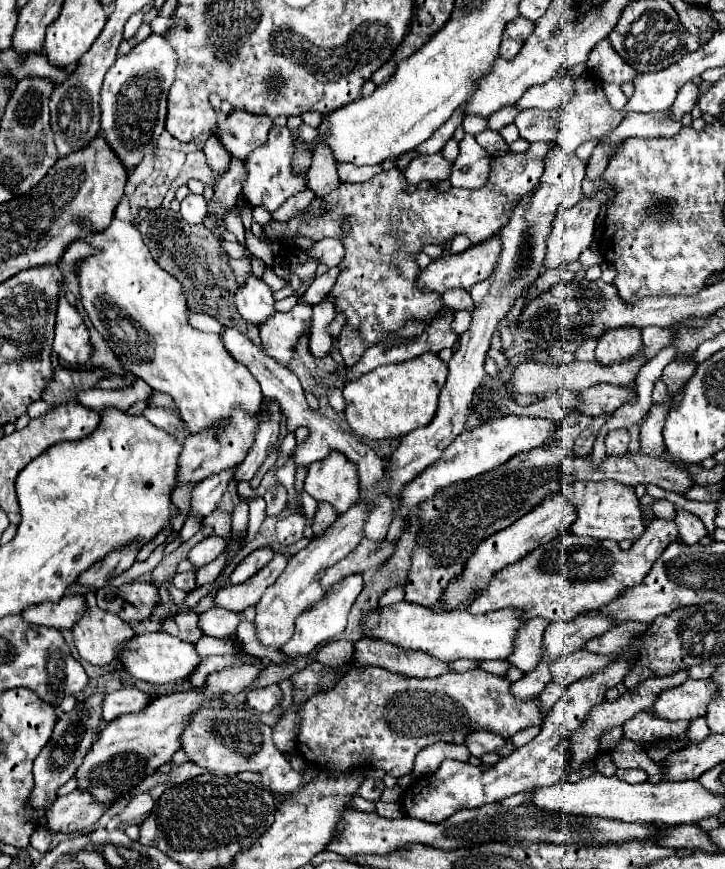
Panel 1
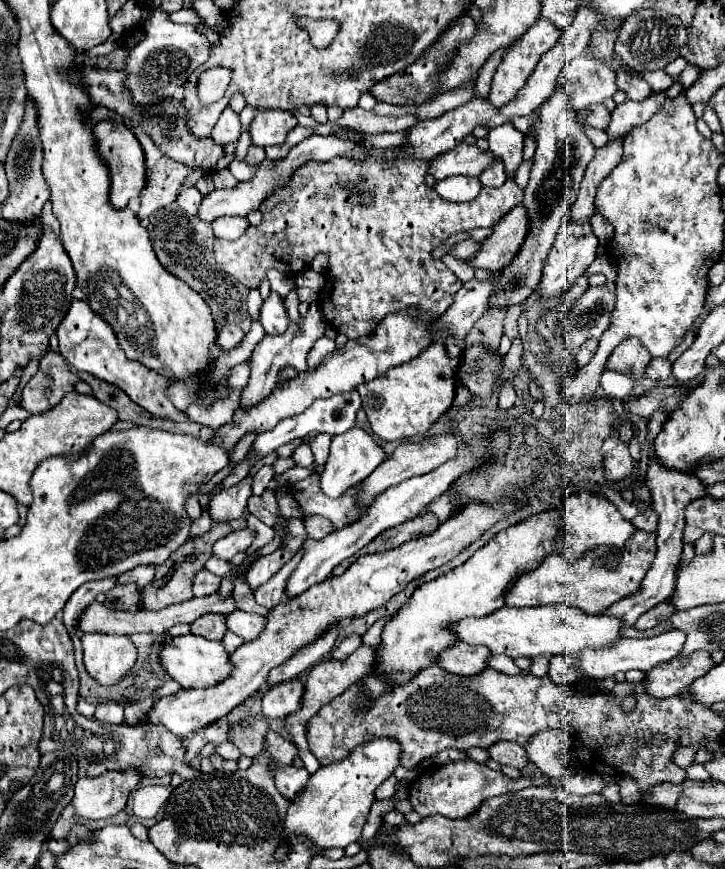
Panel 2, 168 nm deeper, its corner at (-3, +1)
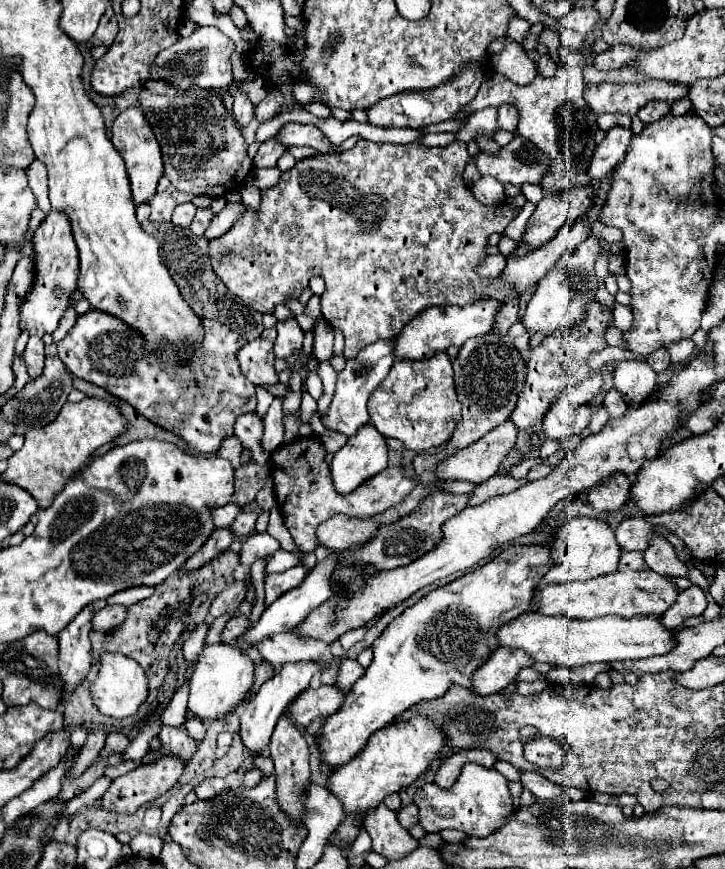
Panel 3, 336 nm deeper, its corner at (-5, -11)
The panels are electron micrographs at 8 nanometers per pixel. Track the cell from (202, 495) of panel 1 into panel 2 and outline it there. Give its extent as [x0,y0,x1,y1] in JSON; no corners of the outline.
[251,390,361,462]

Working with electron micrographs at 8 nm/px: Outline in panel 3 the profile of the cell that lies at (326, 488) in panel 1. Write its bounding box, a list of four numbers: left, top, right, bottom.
[331,424,387,494]

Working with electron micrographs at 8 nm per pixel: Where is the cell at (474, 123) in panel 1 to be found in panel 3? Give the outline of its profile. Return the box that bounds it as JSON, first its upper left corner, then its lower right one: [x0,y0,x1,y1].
[499,104,519,132]

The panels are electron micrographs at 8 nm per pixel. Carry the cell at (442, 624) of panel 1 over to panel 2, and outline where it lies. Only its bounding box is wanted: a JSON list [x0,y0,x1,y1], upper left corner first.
[449,604,623,658]

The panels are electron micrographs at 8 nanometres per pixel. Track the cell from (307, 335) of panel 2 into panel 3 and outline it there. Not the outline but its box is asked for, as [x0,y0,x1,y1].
[235,412,269,466]

